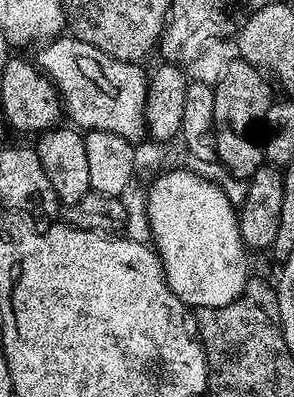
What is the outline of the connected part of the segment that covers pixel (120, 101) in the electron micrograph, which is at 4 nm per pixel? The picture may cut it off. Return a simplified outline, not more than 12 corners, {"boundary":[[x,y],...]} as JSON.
{"boundary":[[72,36],[36,65],[82,131],[146,137],[146,71]]}

